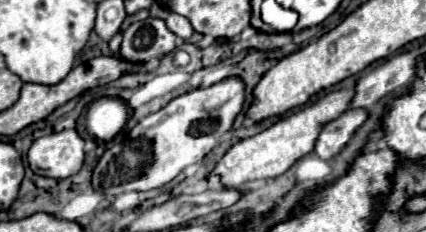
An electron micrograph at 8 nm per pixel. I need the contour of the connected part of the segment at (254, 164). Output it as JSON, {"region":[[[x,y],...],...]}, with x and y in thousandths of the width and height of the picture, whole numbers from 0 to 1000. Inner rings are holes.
{"region":[[[803,379],[789,397],[770,397],[770,405],[751,414],[737,448],[723,448],[709,474],[700,474],[671,509],[657,509],[648,534],[624,552],[620,569],[563,603],[526,664],[526,681],[507,707],[498,750],[516,759],[516,784],[526,810],[563,810],[568,793],[577,793],[587,776],[643,767],[643,759],[667,750],[671,733],[681,733],[681,716],[695,690],[737,655],[737,621],[742,621],[751,560],[822,466],[826,414],[831,414],[831,379]]]}

